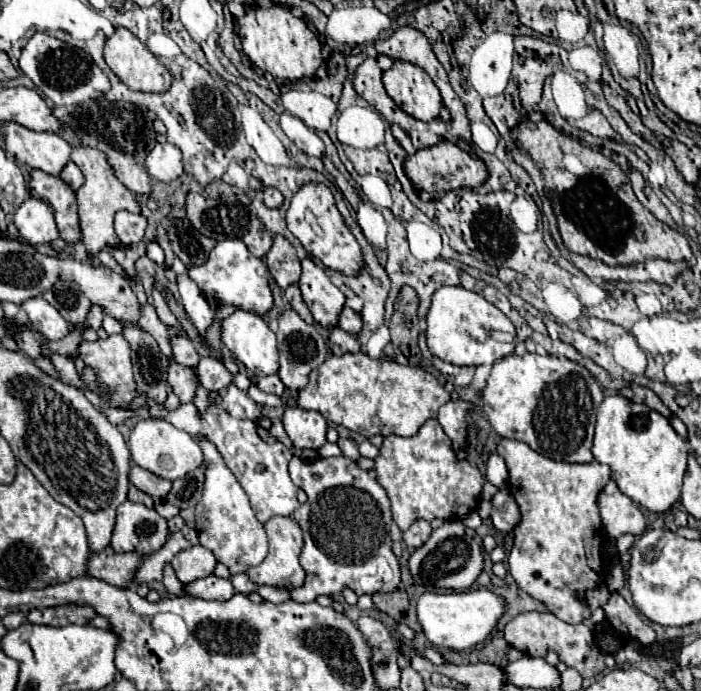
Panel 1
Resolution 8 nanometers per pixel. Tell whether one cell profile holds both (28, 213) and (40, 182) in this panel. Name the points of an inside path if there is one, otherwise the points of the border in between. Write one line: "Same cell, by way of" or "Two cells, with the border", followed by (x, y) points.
Two cells, with the border (30, 197), (36, 198), (37, 200), (42, 200), (51, 207), (54, 217), (56, 217), (56, 223), (57, 228), (59, 229), (60, 237)

